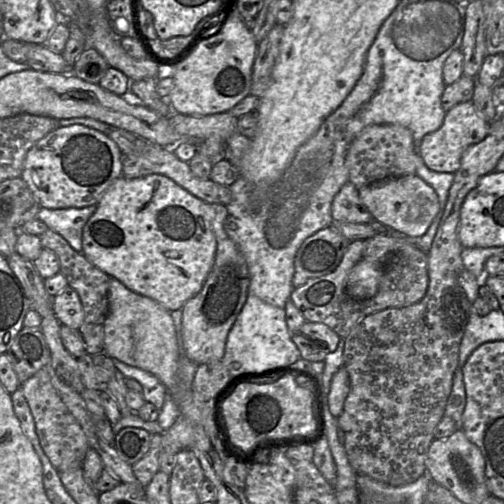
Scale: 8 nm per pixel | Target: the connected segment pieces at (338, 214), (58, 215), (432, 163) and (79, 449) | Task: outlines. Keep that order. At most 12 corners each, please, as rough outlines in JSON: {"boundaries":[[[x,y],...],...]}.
{"boundaries":[[[350,181],[334,196],[335,222],[375,220]],[[97,205],[47,209],[37,218],[82,253],[83,229]],[[472,101],[446,111],[419,153],[437,172],[455,173],[490,123]],[[44,367],[21,383],[40,445],[58,472],[90,446]]]}

